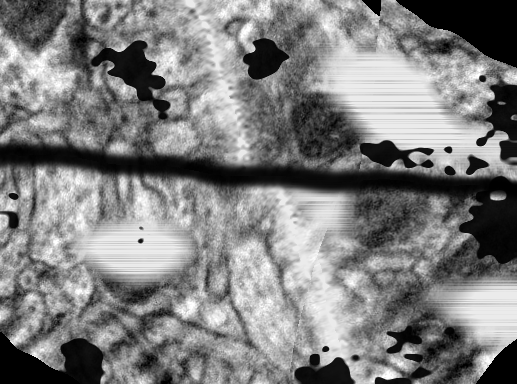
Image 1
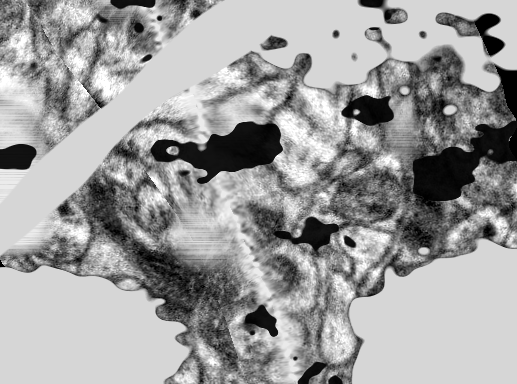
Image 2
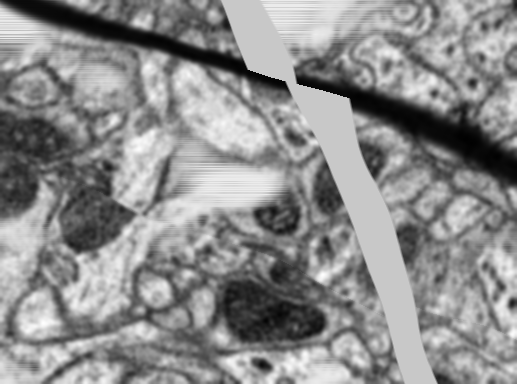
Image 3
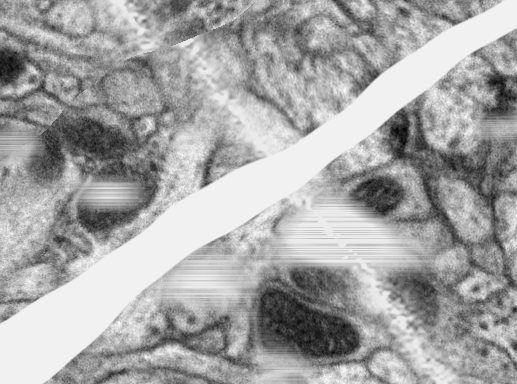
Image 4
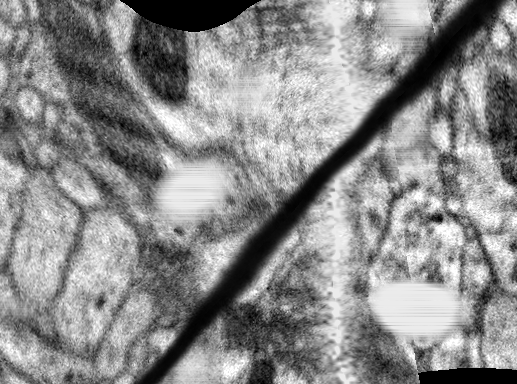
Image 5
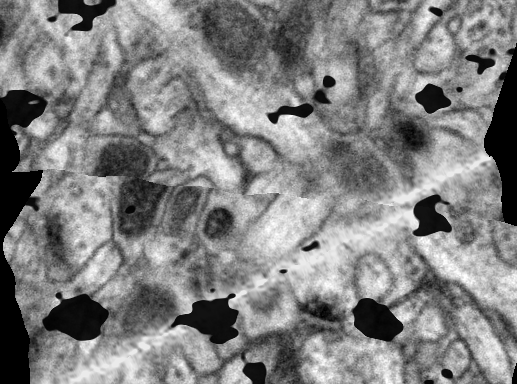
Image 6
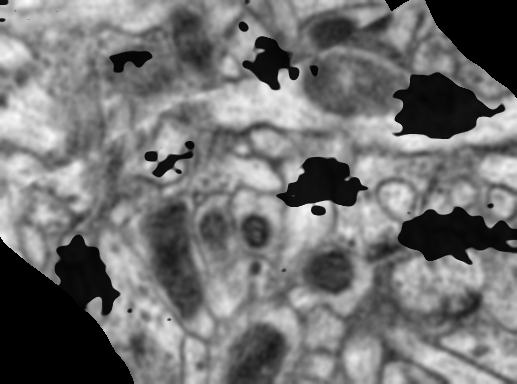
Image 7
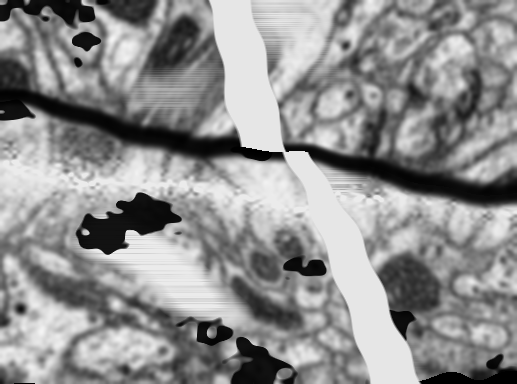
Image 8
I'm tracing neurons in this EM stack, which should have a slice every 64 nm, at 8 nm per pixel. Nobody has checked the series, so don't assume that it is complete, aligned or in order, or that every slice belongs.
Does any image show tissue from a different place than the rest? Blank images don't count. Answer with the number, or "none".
5

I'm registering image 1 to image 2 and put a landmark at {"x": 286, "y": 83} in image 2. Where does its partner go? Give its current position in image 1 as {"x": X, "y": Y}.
{"x": 293, "y": 300}

